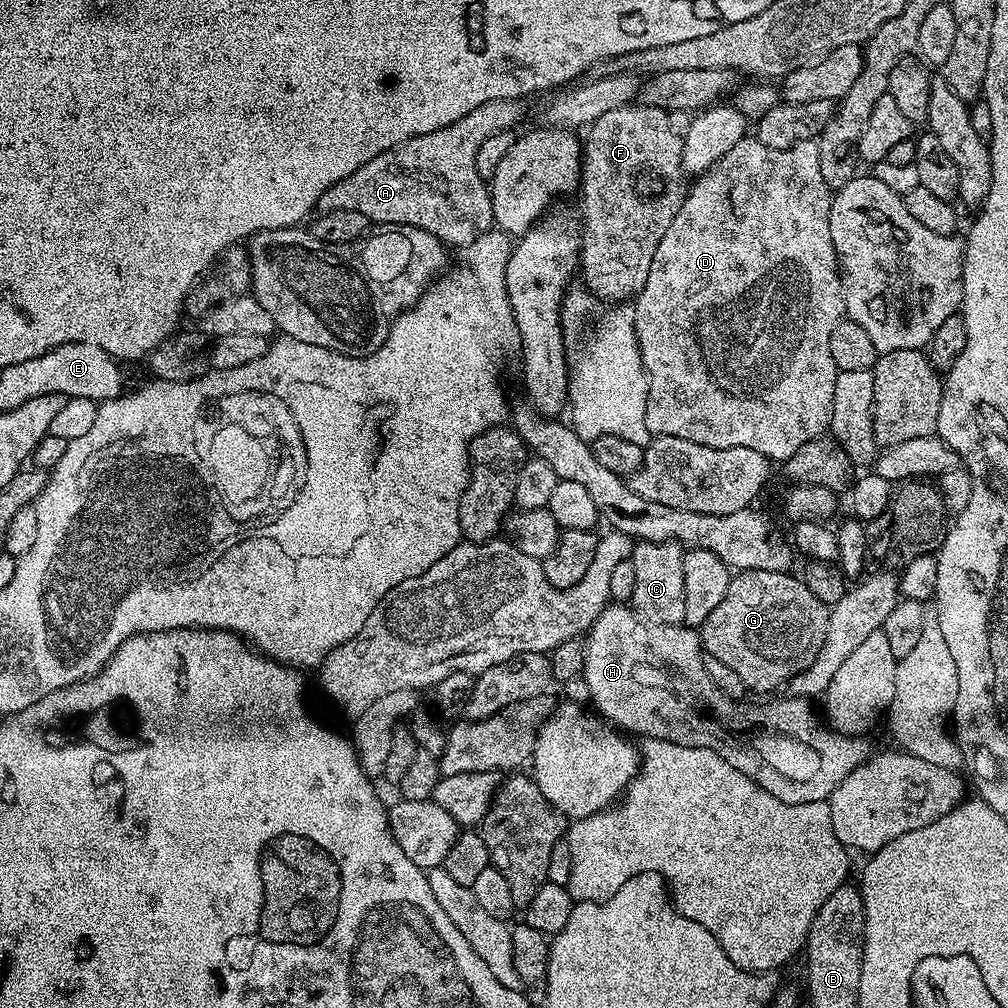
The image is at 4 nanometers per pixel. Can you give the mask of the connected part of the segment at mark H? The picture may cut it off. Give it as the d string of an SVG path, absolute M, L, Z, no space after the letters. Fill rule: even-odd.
M609 603L586 633L582 673L591 707L609 725L625 733L633 732L628 734L636 738L709 748L714 754L726 758L734 770L742 770L742 774L762 786L762 790L791 804L827 800L838 782L868 759L870 749L867 739L845 736L842 732L833 732L823 723L820 725L808 705L811 703L803 696L789 695L788 700L772 700L769 704L748 704L724 696L722 690L714 686L710 674L706 674L705 653L695 627L649 624L639 619L627 603L616 603Z

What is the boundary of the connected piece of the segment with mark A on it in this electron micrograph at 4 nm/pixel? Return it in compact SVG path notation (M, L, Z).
M524 100L486 102L442 130L415 136L396 148L378 154L378 158L370 158L370 162L358 166L358 170L354 170L350 178L342 178L342 182L330 186L326 194L318 198L315 211L322 213L358 210L366 214L368 221L376 226L403 226L426 230L448 246L467 246L474 243L479 236L493 231L494 228L492 194L489 185L477 174L475 168L478 150L481 149L482 142L491 135L515 129L515 124L524 116L524 106Z

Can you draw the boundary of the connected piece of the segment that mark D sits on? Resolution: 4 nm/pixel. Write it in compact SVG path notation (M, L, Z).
M745 138L734 142L726 154L710 171L695 181L696 184L687 189L682 206L678 214L674 214L674 222L666 229L666 234L662 242L658 242L658 250L654 250L654 262L650 262L650 274L646 274L646 286L634 297L634 326L636 327L636 337L640 343L640 353L642 354L642 366L648 375L648 397L646 398L646 426L652 431L653 437L669 436L670 438L686 438L690 442L698 442L702 446L714 446L715 448L729 448L730 446L746 446L746 450L758 450L758 454L767 456L769 461L783 462L789 460L798 450L798 446L806 446L806 442L816 440L819 436L825 435L829 431L832 422L832 411L834 410L834 382L838 369L834 366L834 358L830 358L830 334L834 331L834 326L838 326L840 320L845 319L844 310L844 287L840 281L840 269L836 262L836 251L834 242L830 238L830 218L824 212L824 196L830 191L826 178L822 178L822 166L818 163L818 146L816 140L798 141L789 149L774 150L764 146L762 142L755 138Z

